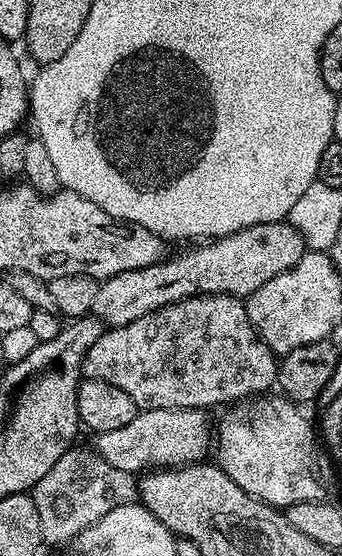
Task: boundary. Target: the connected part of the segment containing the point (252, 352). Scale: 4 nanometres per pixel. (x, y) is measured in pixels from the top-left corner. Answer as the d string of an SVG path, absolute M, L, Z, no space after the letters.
M196 294L192 298L187 298L181 302L171 302L169 306L163 306L161 310L150 312L138 320L134 320L125 326L114 326L105 329L104 334L91 346L84 354L82 363L82 374L84 378L97 378L106 380L106 384L114 384L114 388L122 388L130 400L134 400L137 411L142 410L203 410L207 411L208 406L220 406L225 404L236 404L241 400L251 399L253 396L263 395L271 391L277 385L278 358L273 354L272 349L260 339L256 334L256 329L250 324L248 319L248 307L241 299L229 294Z

